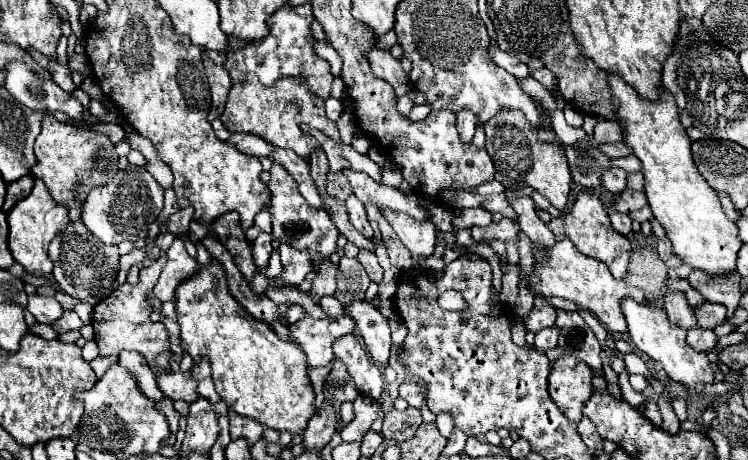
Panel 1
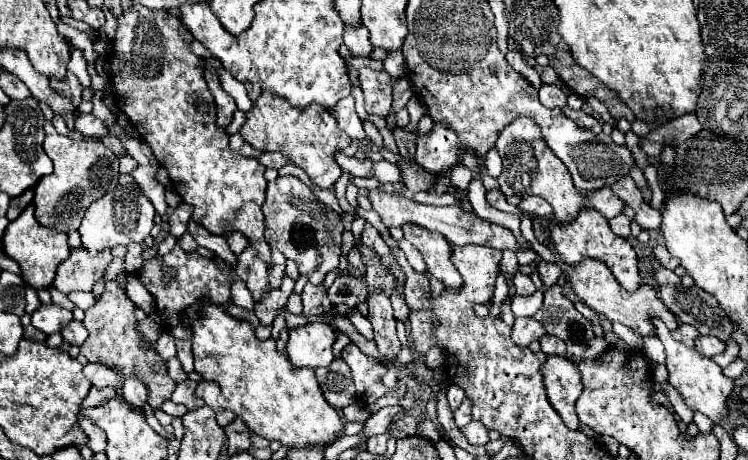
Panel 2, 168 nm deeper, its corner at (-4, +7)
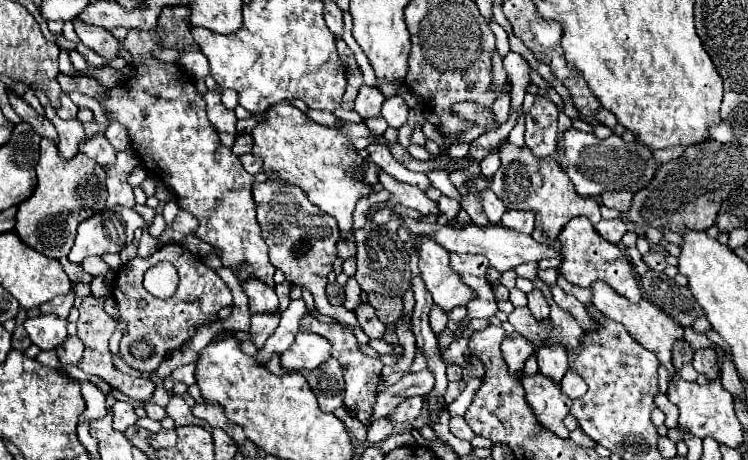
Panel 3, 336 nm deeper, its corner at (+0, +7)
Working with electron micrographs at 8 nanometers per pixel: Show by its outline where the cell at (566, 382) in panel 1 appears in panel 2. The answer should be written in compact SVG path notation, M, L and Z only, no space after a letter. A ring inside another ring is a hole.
M547 356L541 376L551 406L557 410L567 428L577 430L579 418L575 414L575 400L583 392L577 364L561 356Z

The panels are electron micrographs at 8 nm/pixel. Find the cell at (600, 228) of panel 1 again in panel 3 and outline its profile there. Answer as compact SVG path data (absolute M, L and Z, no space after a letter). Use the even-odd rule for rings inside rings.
M579 216L579 218L569 220L559 234L559 242L561 242L561 268L559 270L571 284L587 288L587 286L591 286L591 282L603 280L615 292L623 294L631 302L641 300L641 290L635 280L633 266L631 266L627 254L619 246L603 240L603 236L595 230L595 226L587 218Z

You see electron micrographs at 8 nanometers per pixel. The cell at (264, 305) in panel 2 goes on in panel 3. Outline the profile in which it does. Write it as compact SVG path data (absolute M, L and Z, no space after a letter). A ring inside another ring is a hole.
M261 312L261 314L253 314L251 316L251 336L253 336L253 344L257 348L263 348L265 340L275 332L275 328L279 326L281 320L281 312Z

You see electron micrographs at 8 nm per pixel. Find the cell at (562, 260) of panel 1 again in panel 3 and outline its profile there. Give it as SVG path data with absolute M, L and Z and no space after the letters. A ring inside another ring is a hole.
M603 282L591 284L591 292L593 292L591 304L593 304L603 316L607 316L609 320L621 322L621 324L627 328L627 332L629 332L643 348L651 350L651 352L659 358L659 362L667 368L669 372L669 381L671 381L675 372L671 348L673 348L675 340L683 338L683 328L681 328L673 318L669 318L661 308L657 308L655 304L651 304L651 302L645 300L645 298L643 298L641 302L633 304L633 302L629 302L625 296L619 296L611 286L607 286L607 284L603 284Z

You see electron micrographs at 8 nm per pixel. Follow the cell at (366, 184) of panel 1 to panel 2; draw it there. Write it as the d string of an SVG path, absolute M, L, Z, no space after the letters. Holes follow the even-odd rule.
M371 190L369 192L369 200L373 204L373 210L379 212L381 222L387 228L393 226L401 226L401 224L417 224L429 232L437 232L441 234L447 242L451 242L453 246L465 246L465 244L481 244L481 246L491 246L497 250L513 250L519 252L521 246L517 242L517 238L513 236L511 230L499 226L499 224L491 224L481 220L475 214L463 212L459 206L427 206L427 204L419 204L415 200L409 200L405 196L393 196L387 192L379 192L379 190Z

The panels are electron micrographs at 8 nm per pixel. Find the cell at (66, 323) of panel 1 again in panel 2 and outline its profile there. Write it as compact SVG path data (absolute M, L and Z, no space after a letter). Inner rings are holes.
M73 320L67 328L63 328L61 336L63 336L63 340L69 342L71 346L81 346L81 344L87 340L89 334L87 334L87 330L85 330L85 326L83 326L81 322Z

